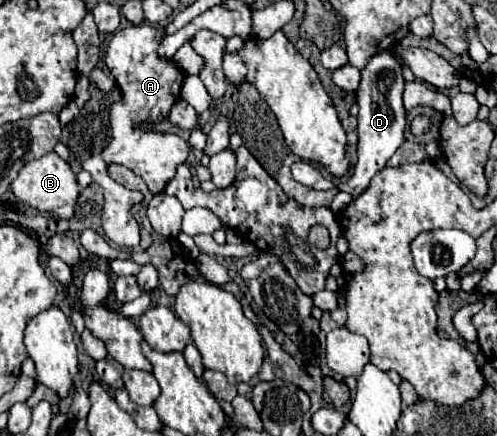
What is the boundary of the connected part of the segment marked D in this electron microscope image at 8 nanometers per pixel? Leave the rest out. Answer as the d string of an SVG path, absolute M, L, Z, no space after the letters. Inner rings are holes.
M385 51L385 53L373 55L361 75L363 75L363 79L357 89L357 103L359 103L357 165L353 169L353 175L337 185L339 191L353 195L353 199L359 197L369 187L371 177L387 165L387 161L393 157L393 153L399 149L399 145L405 141L403 131L405 131L405 115L407 115L403 101L401 101L405 81L403 81L401 67L395 61L393 53Z

